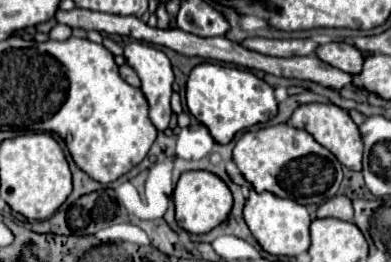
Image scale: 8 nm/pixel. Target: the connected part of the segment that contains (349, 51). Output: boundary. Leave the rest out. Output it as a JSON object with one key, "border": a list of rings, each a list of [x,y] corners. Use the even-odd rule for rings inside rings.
{"border":[[[331,41],[325,45],[317,45],[315,53],[325,63],[329,63],[329,65],[333,65],[349,75],[359,73],[361,65],[363,65],[361,51],[349,43],[343,43],[343,41]]]}

